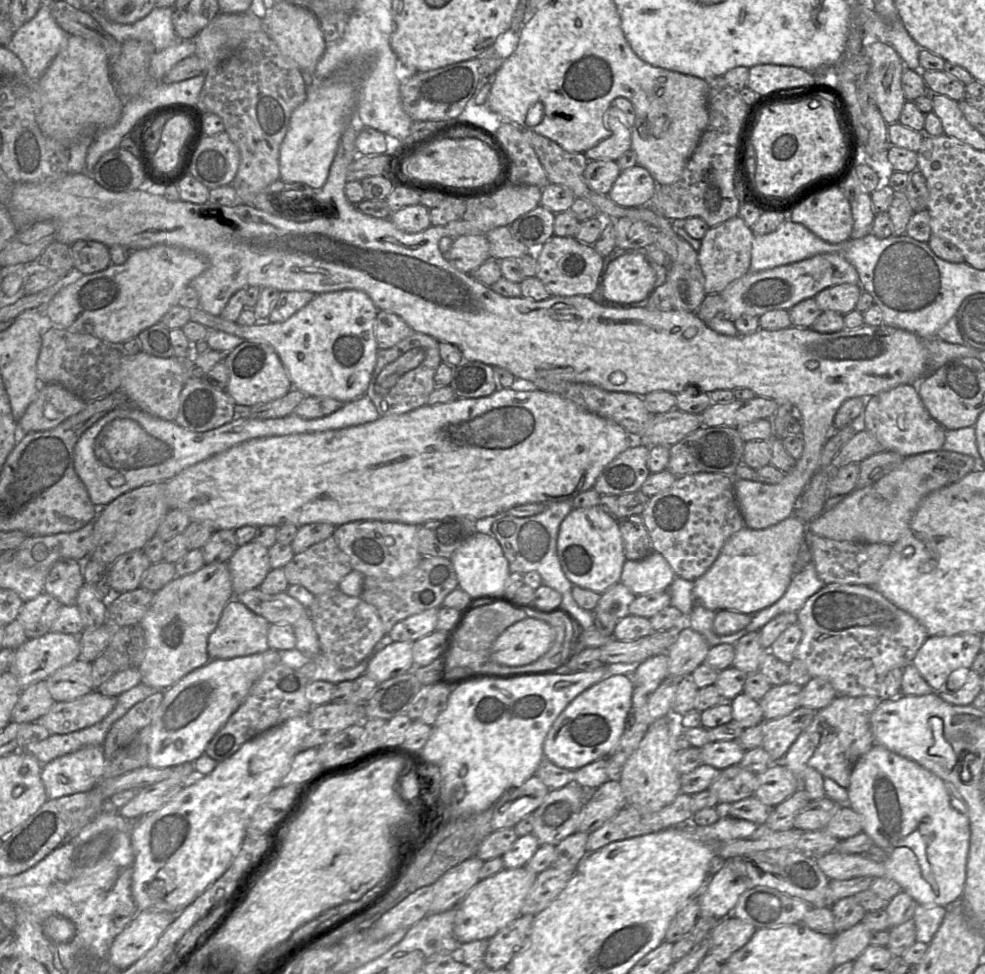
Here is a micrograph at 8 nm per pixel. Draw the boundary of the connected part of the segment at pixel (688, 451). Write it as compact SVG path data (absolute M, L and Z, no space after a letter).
M702 426L669 447L670 459L667 470L676 477L701 472L720 473L733 477L737 467L743 463L745 444L738 428Z

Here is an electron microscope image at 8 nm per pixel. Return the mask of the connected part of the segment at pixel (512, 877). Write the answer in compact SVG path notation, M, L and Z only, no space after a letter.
M527 866L502 869L480 880L458 903L454 923L454 935L460 942L488 940L521 915L521 907L536 877Z

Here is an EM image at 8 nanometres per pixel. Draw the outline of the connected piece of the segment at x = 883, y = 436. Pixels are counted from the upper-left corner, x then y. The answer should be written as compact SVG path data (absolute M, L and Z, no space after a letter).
M917 384L897 386L866 399L860 428L871 433L885 451L902 457L942 450L946 429L931 417L924 406Z

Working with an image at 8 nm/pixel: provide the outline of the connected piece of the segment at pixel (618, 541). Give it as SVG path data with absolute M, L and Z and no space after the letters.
M598 506L572 509L560 524L557 554L564 574L574 586L602 594L620 582L626 561L619 520Z

